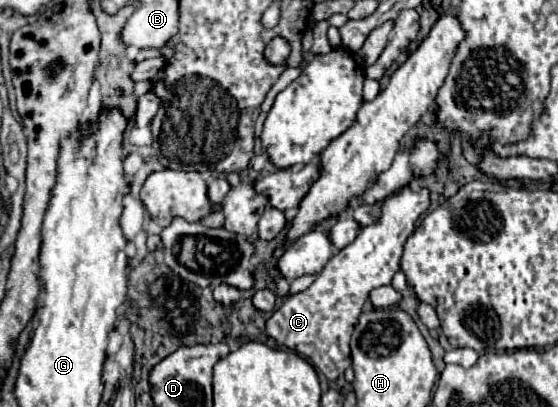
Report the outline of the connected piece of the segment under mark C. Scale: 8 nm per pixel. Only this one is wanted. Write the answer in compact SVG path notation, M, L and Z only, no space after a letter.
M405 188L401 194L387 198L381 204L381 220L373 226L367 226L359 232L355 242L351 242L347 248L339 250L327 266L321 270L319 278L303 292L287 298L279 310L273 312L273 316L267 320L267 334L275 338L279 344L287 346L289 350L305 356L321 374L325 374L327 380L337 380L349 366L351 366L351 350L349 350L349 338L355 328L357 316L361 314L361 308L373 288L391 284L393 274L399 270L399 260L403 252L403 244L415 230L417 218L429 208L429 192L413 192L411 188Z

